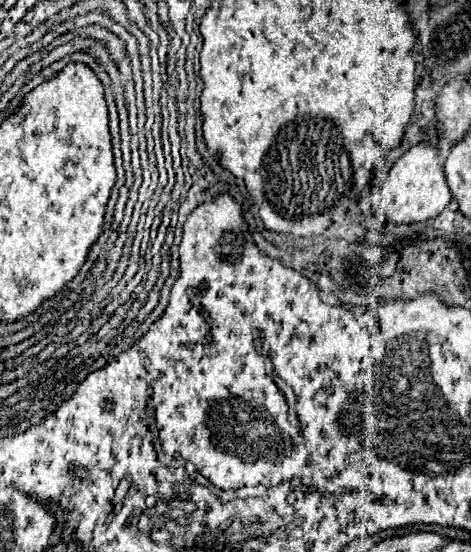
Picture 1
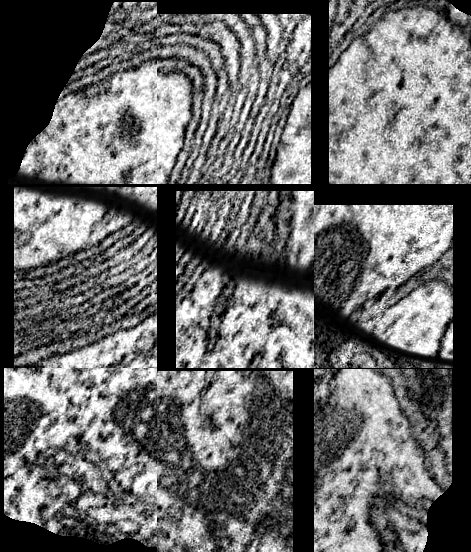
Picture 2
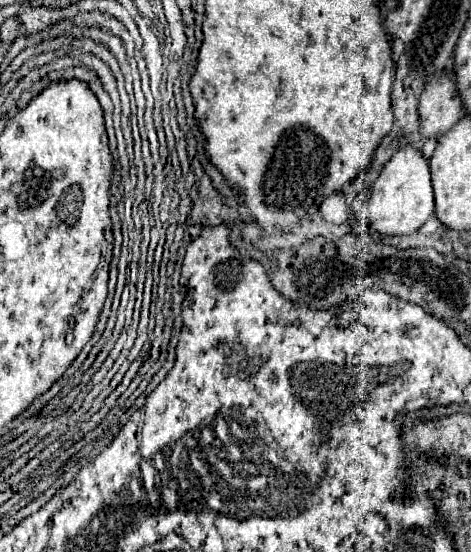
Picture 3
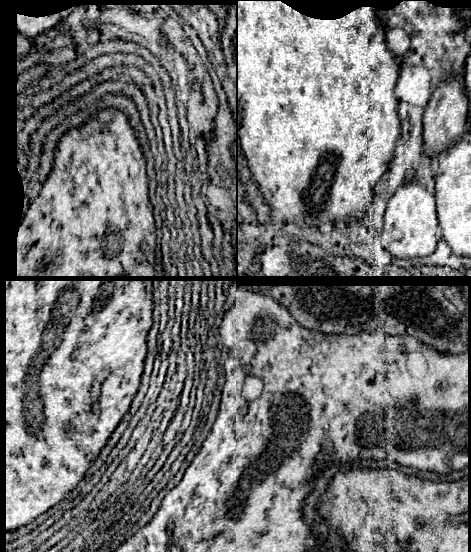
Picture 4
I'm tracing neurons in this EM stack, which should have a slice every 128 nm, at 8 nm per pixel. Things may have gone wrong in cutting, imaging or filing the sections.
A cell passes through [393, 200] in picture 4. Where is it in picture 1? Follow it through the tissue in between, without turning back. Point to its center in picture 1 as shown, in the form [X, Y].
[417, 191]

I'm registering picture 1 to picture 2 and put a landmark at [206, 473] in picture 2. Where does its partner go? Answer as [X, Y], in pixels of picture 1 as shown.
[305, 439]

